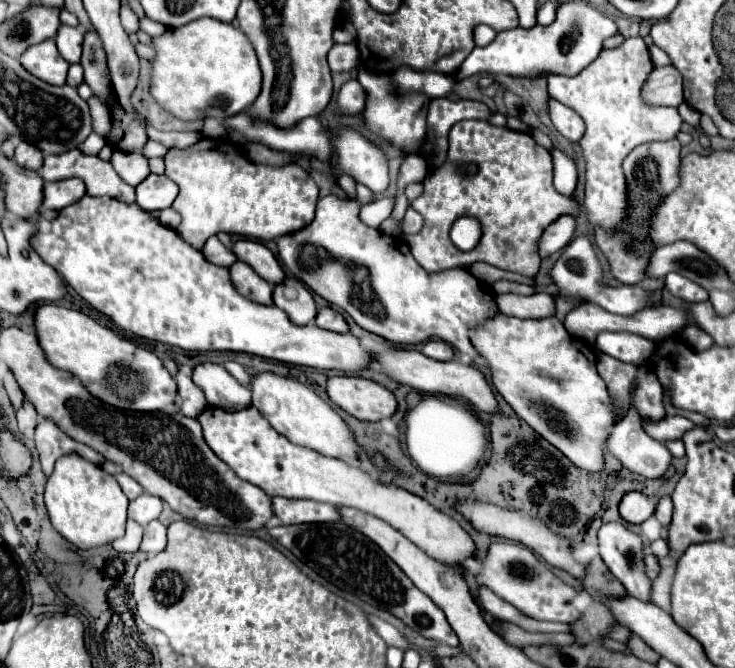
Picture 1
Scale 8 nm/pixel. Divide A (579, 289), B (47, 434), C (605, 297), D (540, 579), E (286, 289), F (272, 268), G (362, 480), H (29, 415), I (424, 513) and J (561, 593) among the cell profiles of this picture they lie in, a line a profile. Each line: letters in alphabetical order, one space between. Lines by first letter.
A C
B
D J
E
F
G I
H

